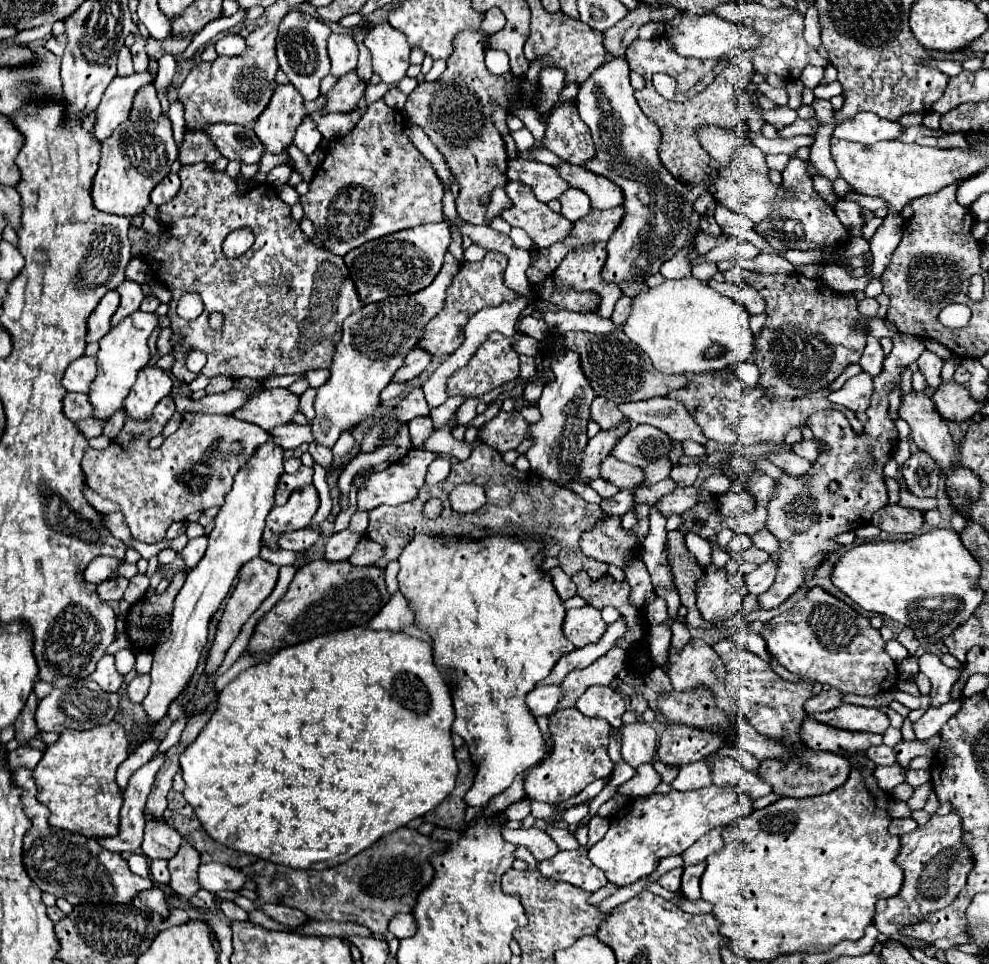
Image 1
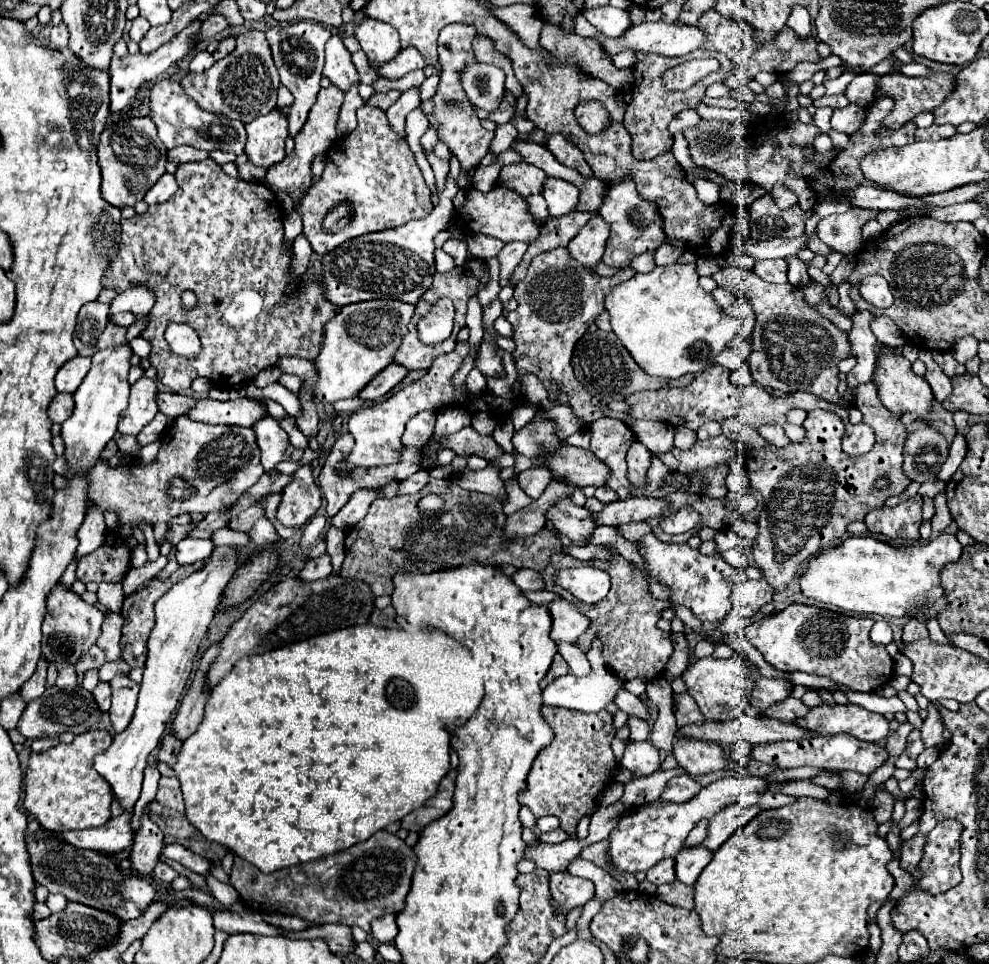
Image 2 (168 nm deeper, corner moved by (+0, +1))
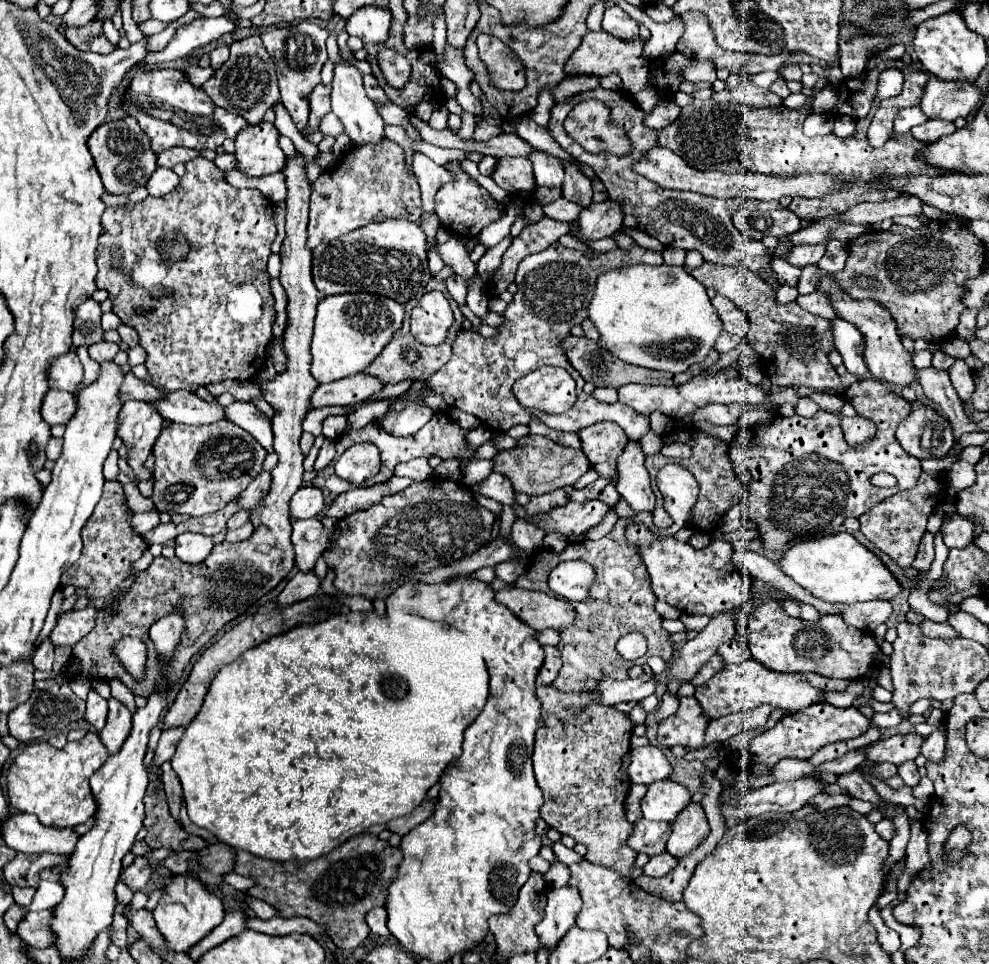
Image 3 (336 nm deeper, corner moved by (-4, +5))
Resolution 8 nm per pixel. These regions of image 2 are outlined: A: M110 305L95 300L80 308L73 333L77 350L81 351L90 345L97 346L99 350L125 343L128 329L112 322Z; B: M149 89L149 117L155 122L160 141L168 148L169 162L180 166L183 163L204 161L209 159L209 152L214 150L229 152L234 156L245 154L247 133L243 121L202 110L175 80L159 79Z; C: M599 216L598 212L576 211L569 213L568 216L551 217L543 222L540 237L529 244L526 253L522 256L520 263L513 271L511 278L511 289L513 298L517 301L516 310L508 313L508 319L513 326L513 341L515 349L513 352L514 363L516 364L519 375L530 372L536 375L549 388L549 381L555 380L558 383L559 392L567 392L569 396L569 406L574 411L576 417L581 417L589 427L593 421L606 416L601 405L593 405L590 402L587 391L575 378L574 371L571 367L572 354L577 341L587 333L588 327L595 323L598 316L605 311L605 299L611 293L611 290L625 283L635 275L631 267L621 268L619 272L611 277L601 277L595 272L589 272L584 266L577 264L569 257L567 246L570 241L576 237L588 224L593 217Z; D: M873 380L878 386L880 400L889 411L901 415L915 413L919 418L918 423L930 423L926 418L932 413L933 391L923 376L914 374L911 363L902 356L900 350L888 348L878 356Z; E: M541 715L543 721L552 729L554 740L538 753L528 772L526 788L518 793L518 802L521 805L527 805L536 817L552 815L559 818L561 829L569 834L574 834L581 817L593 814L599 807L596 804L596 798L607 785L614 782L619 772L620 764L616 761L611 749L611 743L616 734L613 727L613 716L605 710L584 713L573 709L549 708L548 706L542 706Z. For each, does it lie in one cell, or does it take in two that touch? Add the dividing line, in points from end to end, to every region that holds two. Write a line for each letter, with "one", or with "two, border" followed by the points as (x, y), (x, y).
A: two, border (110, 319), (95, 342), (96, 345)
B: two, border (168, 150), (173, 146), (188, 145), (208, 152)
C: two, border (566, 248), (564, 246), (557, 246), (539, 252), (530, 261), (526, 274), (511, 287)
D: one
E: one

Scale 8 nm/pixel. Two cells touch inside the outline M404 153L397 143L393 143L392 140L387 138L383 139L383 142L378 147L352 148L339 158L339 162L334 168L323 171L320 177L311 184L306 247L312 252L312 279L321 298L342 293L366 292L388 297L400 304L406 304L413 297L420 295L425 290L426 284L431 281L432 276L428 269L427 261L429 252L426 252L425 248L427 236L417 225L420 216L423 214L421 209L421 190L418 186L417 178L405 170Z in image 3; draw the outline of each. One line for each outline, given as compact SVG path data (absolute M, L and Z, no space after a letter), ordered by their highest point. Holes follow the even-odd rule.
M387 138L378 147L352 148L339 158L331 170L323 171L311 184L309 219L307 225L306 247L314 250L316 246L335 241L354 229L387 219L405 219L418 222L423 214L421 209L421 190L418 180L405 170L405 152Z
M387 219L359 227L341 235L335 241L316 246L312 252L312 279L321 298L342 293L366 292L388 297L400 304L406 304L425 290L431 281L426 252L427 236L417 222L405 219Z

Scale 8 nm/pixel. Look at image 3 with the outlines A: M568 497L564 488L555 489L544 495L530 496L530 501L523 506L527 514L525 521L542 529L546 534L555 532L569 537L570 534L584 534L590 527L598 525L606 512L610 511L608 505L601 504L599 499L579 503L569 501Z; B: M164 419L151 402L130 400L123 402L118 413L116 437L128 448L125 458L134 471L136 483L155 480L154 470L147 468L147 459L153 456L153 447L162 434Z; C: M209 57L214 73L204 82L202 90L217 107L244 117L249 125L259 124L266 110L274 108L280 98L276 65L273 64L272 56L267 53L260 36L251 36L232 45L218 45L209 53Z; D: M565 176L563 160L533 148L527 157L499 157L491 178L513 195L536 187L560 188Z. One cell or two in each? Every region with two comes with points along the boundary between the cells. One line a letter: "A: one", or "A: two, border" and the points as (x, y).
A: two, border (569, 502), (561, 503), (544, 512), (527, 516)
B: one
C: two, border (229, 45), (228, 58), (214, 70)
D: two, border (529, 158), (532, 172), (536, 186)

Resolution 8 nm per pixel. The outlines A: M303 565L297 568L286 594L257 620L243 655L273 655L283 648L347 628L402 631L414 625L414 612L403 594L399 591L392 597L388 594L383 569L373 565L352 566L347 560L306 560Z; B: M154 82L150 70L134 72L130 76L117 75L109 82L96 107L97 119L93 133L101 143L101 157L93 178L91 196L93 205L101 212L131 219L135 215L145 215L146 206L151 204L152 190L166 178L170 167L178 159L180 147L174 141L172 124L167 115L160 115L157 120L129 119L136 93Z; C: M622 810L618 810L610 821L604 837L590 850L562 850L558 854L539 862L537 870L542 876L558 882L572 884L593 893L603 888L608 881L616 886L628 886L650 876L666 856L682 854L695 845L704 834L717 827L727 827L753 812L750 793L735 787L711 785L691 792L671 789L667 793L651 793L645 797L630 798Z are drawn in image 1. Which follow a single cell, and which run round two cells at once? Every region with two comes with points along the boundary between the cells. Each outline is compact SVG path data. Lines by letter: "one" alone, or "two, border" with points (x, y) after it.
A: two, border (391, 597), (370, 620), (367, 626)
B: two, border (129, 119), (122, 121), (101, 143)
C: two, border (587, 851), (587, 857), (609, 880)

